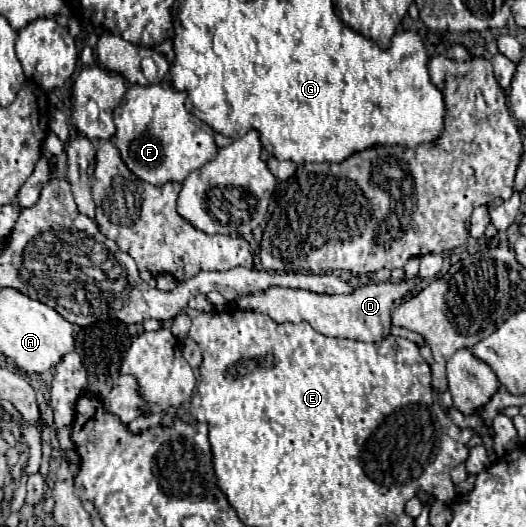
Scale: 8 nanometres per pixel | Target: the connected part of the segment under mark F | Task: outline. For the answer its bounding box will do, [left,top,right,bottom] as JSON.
[115,82,217,186]

